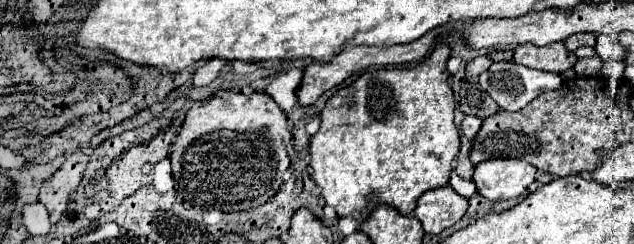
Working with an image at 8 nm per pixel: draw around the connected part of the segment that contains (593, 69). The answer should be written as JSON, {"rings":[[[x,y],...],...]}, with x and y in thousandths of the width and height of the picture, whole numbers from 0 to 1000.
{"rings":[[[942,225],[938,234],[929,234],[929,242],[913,242],[904,283],[907,283],[910,316],[935,316],[948,283],[948,242]]]}

